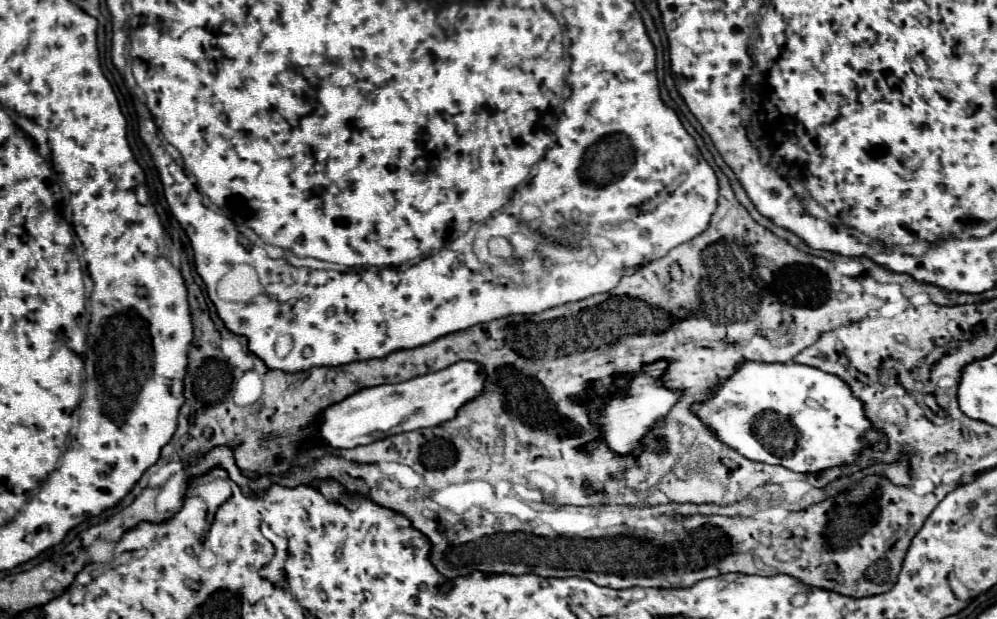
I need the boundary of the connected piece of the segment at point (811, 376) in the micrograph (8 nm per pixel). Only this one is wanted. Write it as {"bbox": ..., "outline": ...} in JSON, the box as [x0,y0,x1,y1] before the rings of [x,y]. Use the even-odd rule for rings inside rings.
{"bbox":[692,363,888,477],"outline":[[[744,363],[714,397],[696,403],[692,409],[720,441],[734,447],[740,455],[768,465],[782,465],[794,473],[812,473],[818,477],[830,467],[852,465],[864,449],[888,449],[886,435],[866,417],[862,401],[852,395],[840,377],[800,363]]]}

